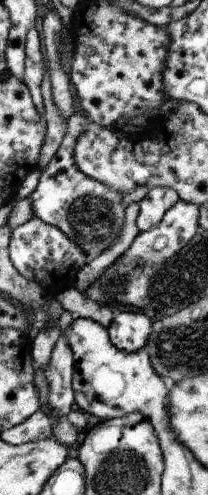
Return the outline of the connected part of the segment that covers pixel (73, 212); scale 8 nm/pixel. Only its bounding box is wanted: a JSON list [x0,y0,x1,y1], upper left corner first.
[29,110,125,263]

